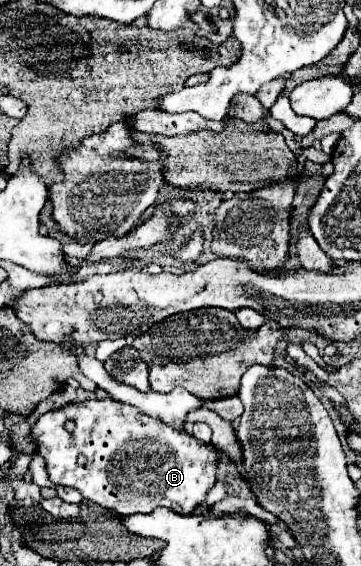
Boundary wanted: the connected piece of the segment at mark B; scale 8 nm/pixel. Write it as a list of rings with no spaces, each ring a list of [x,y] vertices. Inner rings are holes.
[[[112,398],[72,402],[58,410],[42,414],[32,426],[32,442],[36,446],[36,454],[40,454],[46,460],[46,472],[52,484],[76,488],[86,500],[100,504],[102,508],[114,510],[120,516],[136,512],[148,514],[158,506],[172,506],[180,514],[190,514],[204,504],[206,492],[216,482],[218,456],[212,444],[198,442],[194,436],[186,432],[176,432],[168,424],[142,414],[134,406],[114,402]],[[66,420],[76,422],[74,432],[66,432]]]

